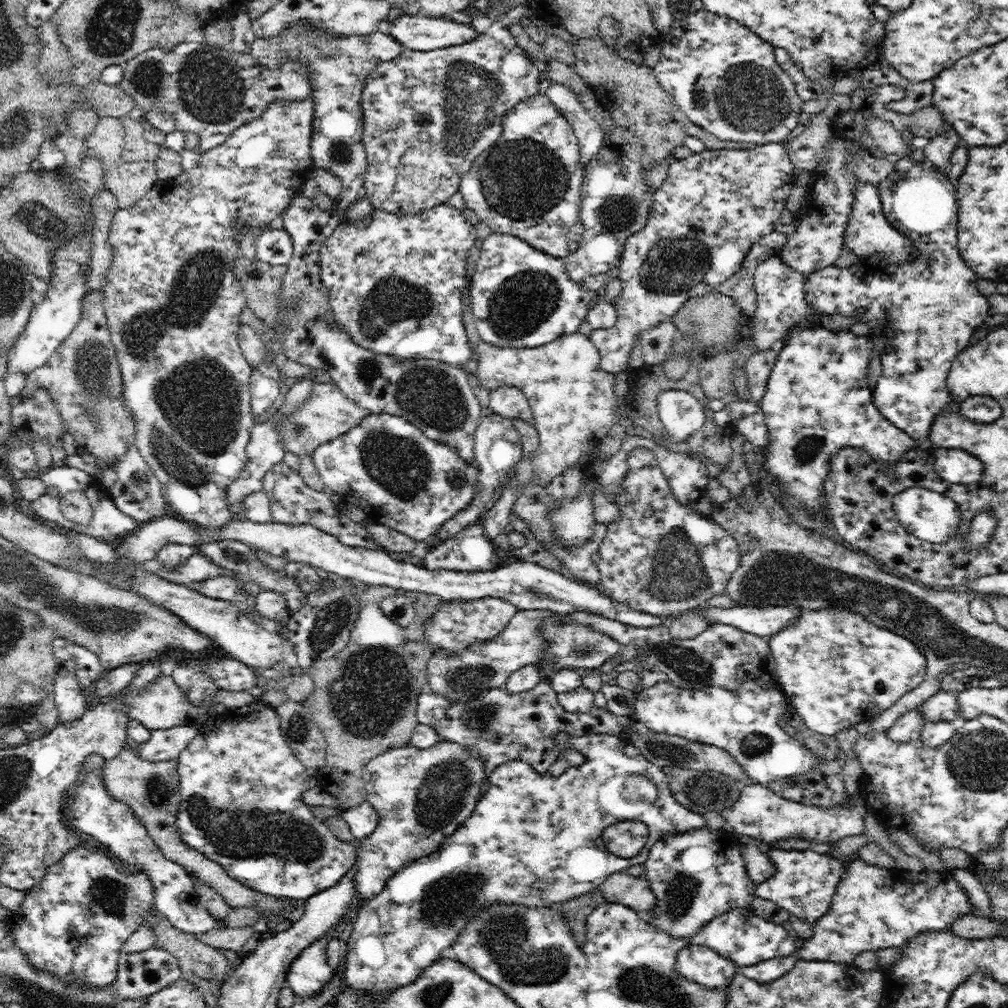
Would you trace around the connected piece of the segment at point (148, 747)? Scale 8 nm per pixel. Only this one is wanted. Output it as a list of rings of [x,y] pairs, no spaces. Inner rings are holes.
[[[194,725],[173,726],[167,729],[151,730],[151,737],[134,750],[144,760],[176,761],[180,752],[196,738],[199,729]]]

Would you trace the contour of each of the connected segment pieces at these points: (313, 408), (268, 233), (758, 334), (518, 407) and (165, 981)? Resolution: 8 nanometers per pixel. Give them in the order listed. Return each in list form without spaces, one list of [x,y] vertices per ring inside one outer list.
[[[314,382],[314,388],[306,402],[302,402],[294,412],[290,412],[286,418],[278,420],[281,424],[277,427],[284,444],[284,452],[292,452],[302,458],[312,455],[318,446],[339,438],[348,430],[360,425],[360,420],[366,418],[368,412],[358,403],[348,399],[334,382]]]
[[[264,225],[254,228],[256,258],[271,265],[287,265],[293,256],[292,237],[286,229]]]
[[[779,255],[761,262],[754,273],[754,289],[756,289],[756,314],[752,317],[752,342],[757,352],[765,352],[772,348],[774,342],[787,336],[787,333],[807,316],[814,316],[808,299],[804,296],[804,281],[807,276],[784,264]]]
[[[502,385],[500,388],[491,390],[487,412],[499,414],[510,420],[524,419],[534,426],[533,414],[526,395],[513,386]]]
[[[152,947],[145,951],[122,953],[119,956],[117,977],[113,982],[113,991],[117,1000],[128,998],[146,998],[161,988],[170,986],[181,978],[182,971],[172,953]]]

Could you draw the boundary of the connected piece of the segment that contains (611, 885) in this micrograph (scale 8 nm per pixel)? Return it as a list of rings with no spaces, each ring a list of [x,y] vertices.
[[[624,871],[615,872],[597,888],[608,902],[632,908],[645,921],[650,920],[657,904],[656,895],[645,874],[635,877]]]

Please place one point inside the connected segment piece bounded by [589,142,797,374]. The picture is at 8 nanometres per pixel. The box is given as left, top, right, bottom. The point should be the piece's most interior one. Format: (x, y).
(713, 205)

